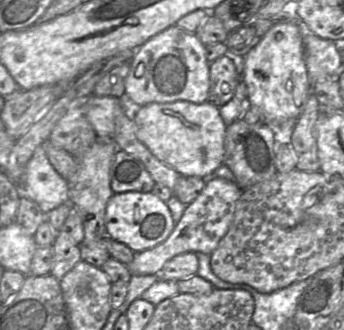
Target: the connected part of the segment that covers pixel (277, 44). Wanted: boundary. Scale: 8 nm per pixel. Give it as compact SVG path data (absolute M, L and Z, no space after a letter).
M298 21L273 24L259 43L240 62L240 75L247 88L247 104L258 108L268 121L298 119L312 93L304 61L304 29Z

